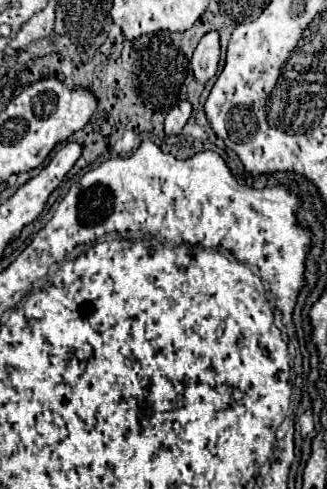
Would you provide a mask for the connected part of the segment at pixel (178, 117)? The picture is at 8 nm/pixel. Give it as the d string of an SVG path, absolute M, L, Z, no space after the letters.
M178 102L166 116L166 122L164 122L164 132L166 136L176 136L180 134L180 130L184 128L184 124L188 122L190 118L190 112L192 112L192 106L190 102Z

